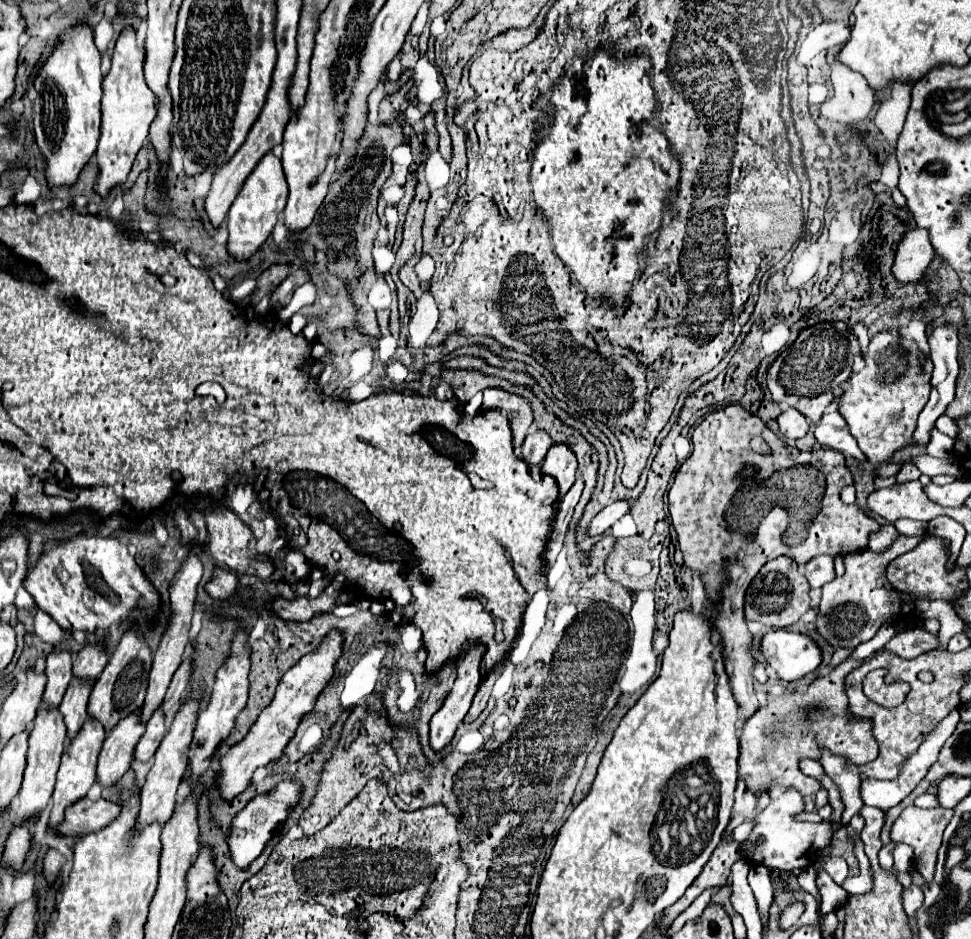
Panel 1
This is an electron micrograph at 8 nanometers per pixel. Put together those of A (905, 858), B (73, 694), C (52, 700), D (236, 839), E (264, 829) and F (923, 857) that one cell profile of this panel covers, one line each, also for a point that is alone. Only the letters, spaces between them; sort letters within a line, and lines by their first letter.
A
B
C
D E
F

